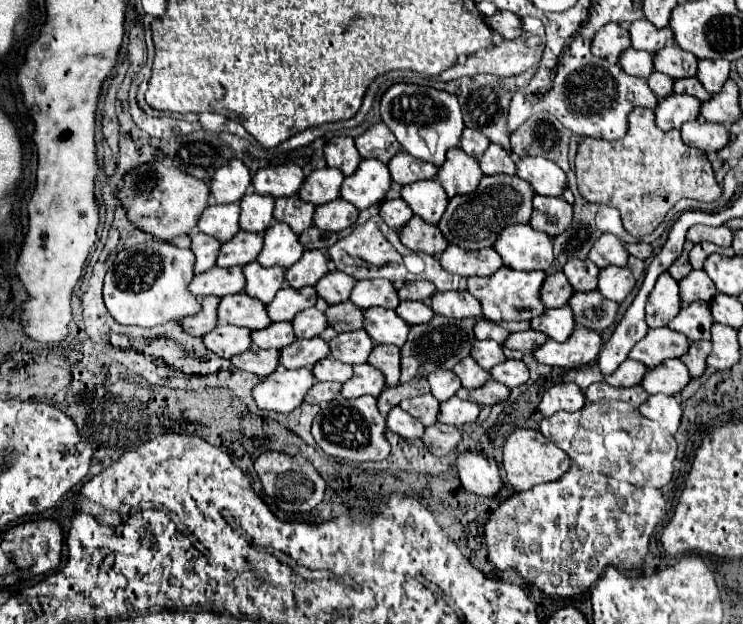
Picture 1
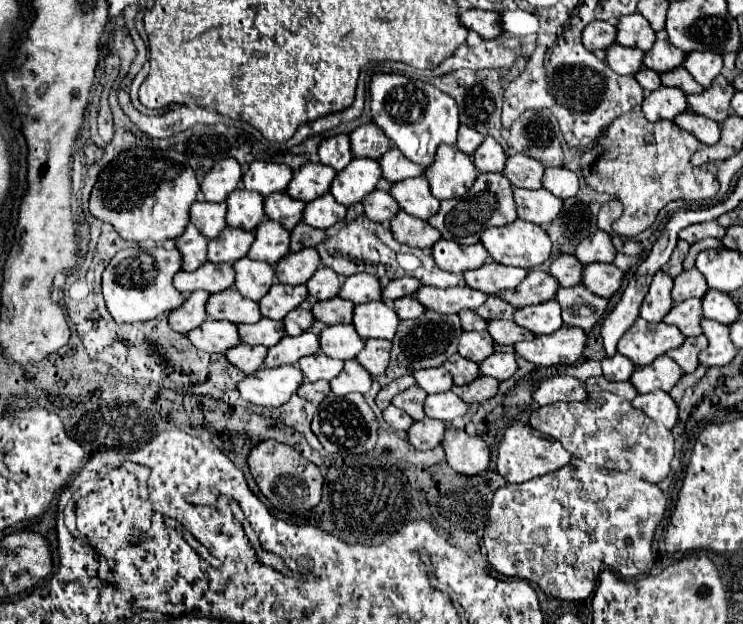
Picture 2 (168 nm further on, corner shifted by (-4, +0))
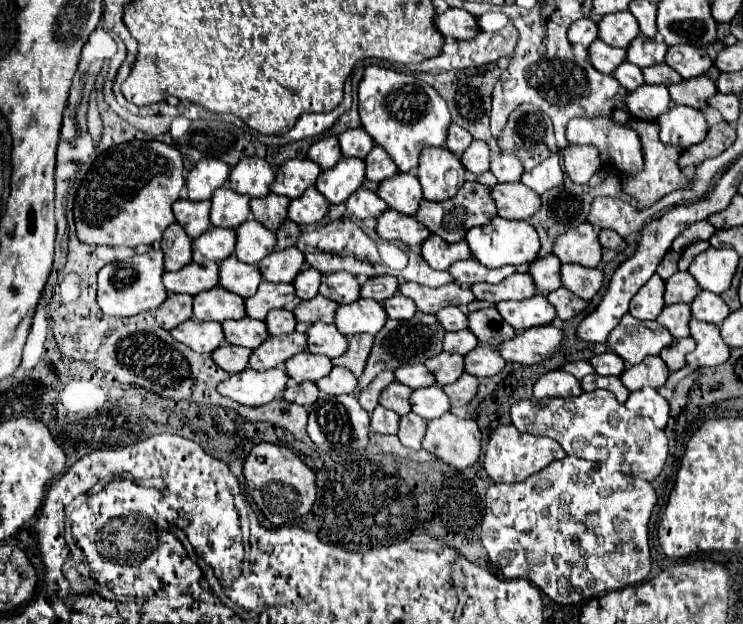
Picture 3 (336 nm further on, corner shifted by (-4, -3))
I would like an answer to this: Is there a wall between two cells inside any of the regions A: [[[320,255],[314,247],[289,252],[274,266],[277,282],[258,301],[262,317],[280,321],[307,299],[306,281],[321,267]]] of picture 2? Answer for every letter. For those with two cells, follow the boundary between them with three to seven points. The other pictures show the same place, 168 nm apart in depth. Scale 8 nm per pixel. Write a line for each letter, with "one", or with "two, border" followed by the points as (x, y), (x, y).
A: two, border (277, 282), (291, 284), (304, 284)

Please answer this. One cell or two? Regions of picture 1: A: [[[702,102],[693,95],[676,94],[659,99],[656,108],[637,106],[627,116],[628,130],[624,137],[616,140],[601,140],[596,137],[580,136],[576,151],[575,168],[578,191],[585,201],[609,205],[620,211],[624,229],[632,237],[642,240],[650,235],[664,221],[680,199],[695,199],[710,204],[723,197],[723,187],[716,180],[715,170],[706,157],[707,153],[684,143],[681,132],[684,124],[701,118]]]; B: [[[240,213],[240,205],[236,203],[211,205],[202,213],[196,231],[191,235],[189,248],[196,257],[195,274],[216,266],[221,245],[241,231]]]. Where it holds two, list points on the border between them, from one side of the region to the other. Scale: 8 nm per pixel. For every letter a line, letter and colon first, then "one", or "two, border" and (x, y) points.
A: two, border (653, 108), (655, 122), (661, 128), (664, 130), (671, 128), (681, 130)
B: two, border (196, 231), (211, 235), (222, 244)

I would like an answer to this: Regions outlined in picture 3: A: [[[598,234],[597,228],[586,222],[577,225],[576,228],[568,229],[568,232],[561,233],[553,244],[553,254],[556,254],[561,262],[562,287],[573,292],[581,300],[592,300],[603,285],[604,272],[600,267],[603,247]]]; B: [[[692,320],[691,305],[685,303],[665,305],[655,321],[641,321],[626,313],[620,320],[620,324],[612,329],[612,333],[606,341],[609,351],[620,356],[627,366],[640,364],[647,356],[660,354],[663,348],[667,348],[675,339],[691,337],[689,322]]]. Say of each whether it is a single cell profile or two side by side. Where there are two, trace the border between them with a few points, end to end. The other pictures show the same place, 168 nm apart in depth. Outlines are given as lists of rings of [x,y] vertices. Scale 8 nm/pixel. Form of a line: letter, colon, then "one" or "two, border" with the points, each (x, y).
A: two, border (561, 263), (575, 262), (588, 267), (599, 267)
B: two, border (654, 321), (657, 321), (674, 339)

